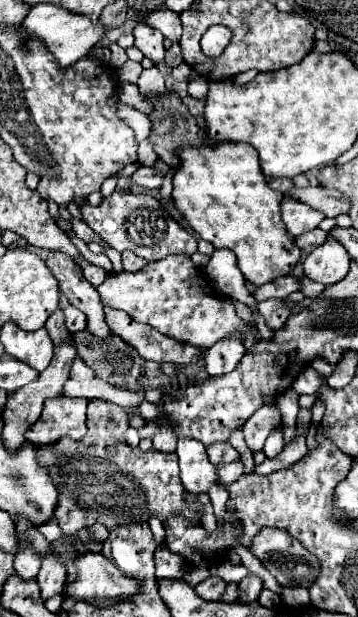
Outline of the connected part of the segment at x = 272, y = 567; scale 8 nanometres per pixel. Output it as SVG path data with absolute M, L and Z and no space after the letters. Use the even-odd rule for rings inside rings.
M264 527L258 531L256 539L252 539L250 551L262 561L262 565L276 577L282 587L310 587L318 577L320 561L312 555L298 539L288 537L288 531L280 531L278 527Z

